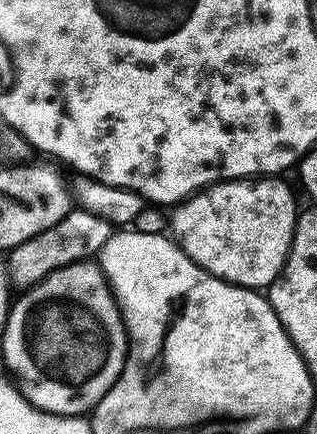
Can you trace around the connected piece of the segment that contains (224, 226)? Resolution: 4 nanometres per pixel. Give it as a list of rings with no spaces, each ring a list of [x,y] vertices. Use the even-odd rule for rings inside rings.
[[[258,176],[253,180],[218,180],[213,184],[193,193],[189,198],[177,203],[173,207],[172,217],[169,219],[168,226],[172,231],[173,237],[176,239],[182,251],[192,259],[200,268],[204,268],[212,276],[222,278],[226,282],[232,283],[234,286],[245,286],[247,288],[266,288],[270,283],[282,273],[282,265],[286,263],[286,258],[290,254],[290,242],[294,239],[294,227],[298,225],[298,215],[300,206],[294,203],[294,194],[290,191],[290,186],[278,176]]]

